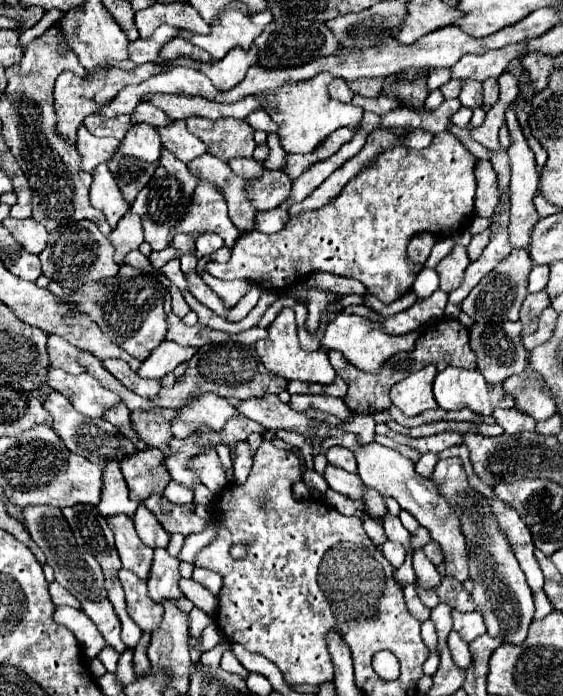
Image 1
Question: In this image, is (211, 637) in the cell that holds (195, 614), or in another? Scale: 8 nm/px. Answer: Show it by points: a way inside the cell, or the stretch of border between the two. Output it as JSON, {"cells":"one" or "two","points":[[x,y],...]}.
{"cells":"two","points":[[199,638],[199,636],[201,636],[202,634],[202,631],[204,631],[204,629],[208,625],[211,625],[213,622],[215,622]]}

